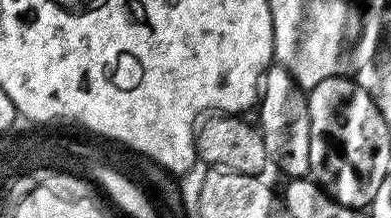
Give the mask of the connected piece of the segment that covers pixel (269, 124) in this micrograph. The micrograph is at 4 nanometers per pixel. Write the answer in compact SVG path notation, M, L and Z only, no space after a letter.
M280 66L268 68L259 89L259 107L256 112L263 146L267 146L269 160L275 162L280 175L285 178L308 177L311 166L309 98L306 89L298 84L297 77Z

